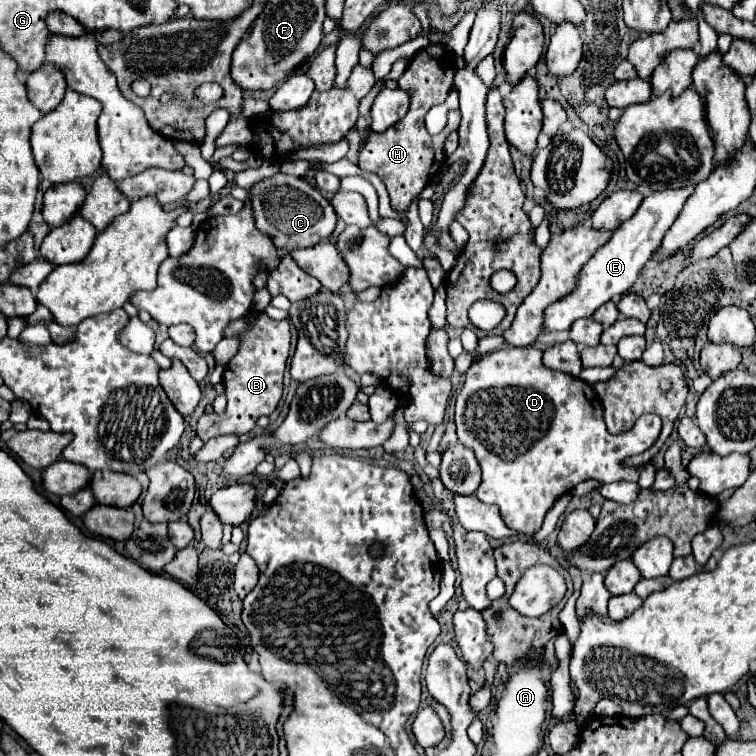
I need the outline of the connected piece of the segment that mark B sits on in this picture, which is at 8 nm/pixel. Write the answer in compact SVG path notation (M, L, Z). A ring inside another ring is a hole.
M259 313L253 329L245 331L245 327L247 327L247 317L229 323L229 327L225 330L225 337L231 335L241 337L241 347L225 369L224 387L227 405L223 415L201 415L197 423L199 437L217 437L229 433L245 435L257 425L257 419L261 415L271 415L281 399L283 371L287 365L289 345L291 345L291 323L289 319L273 321L265 313Z

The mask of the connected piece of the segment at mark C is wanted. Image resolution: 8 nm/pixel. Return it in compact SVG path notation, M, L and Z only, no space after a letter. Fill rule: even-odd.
M277 173L269 179L263 179L251 187L251 205L255 211L257 229L265 235L269 235L277 249L295 251L295 249L307 249L313 247L335 231L337 225L337 213L329 205L329 201L321 195L317 187L307 183L301 177L283 175Z

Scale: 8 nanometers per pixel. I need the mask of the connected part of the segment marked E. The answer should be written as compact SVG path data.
M691 187L687 189L665 189L655 191L645 197L637 213L625 221L613 237L607 241L605 247L597 249L597 253L585 263L585 269L581 269L577 277L577 289L569 293L569 297L563 297L561 301L549 305L545 309L545 329L543 333L551 331L569 331L571 325L581 317L591 317L601 305L611 301L617 295L627 293L633 283L639 279L645 263L651 259L651 255L657 251L657 245L661 245L667 229L673 225L675 217L679 215L683 203L693 193Z

